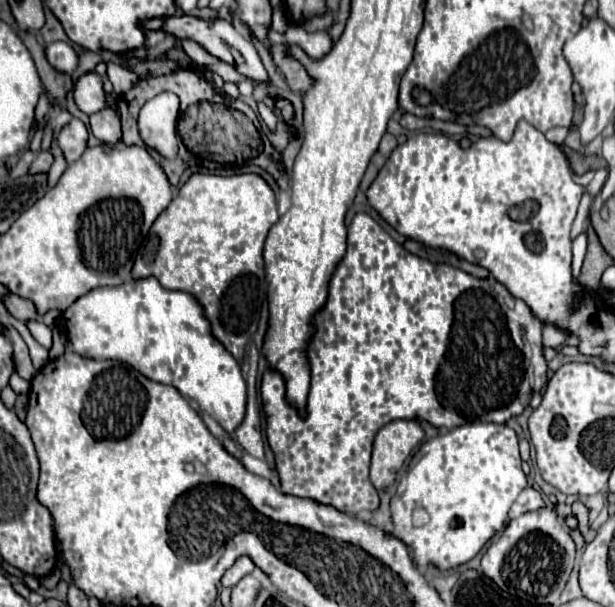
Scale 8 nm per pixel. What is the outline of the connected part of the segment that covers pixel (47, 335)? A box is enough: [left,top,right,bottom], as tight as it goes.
[27,321,51,349]

